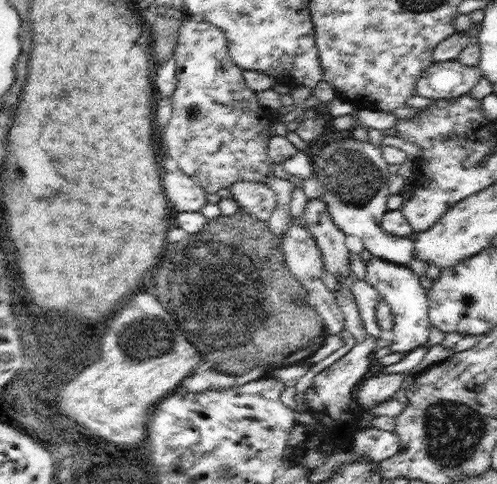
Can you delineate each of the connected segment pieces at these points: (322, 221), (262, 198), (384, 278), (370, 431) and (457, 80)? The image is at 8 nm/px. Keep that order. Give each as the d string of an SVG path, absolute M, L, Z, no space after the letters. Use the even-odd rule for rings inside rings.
M307 198L303 208L303 218L299 216L299 220L305 222L305 228L317 242L317 248L323 258L323 268L331 272L333 278L339 278L339 274L349 274L351 254L343 244L345 232L341 232L333 224L325 202L321 198Z
M237 180L229 186L233 200L237 202L239 210L243 210L245 214L267 222L271 218L271 214L277 210L277 194L273 192L273 188L269 188L265 182L257 182L257 180Z
M371 258L367 260L367 272L365 282L369 282L383 298L383 302L389 304L391 316L393 316L393 330L389 334L391 338L391 352L405 352L409 354L413 348L427 344L427 328L429 324L429 308L427 308L427 294L419 284L419 278L409 270L409 266L401 266L383 258Z
M357 428L351 436L351 454L365 462L387 462L399 452L399 438L395 432L383 432L377 428Z
M435 62L427 66L413 86L415 96L429 100L451 100L469 94L481 76L479 68L467 68L459 62Z

